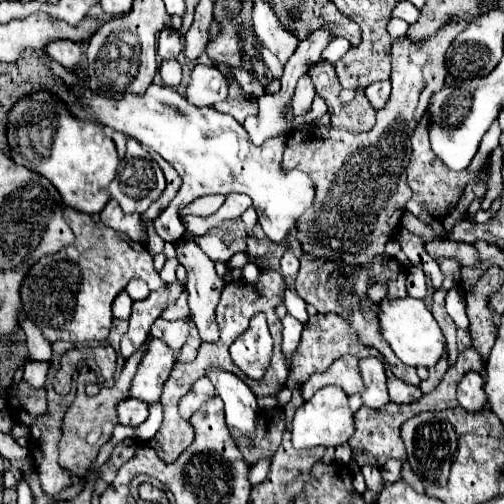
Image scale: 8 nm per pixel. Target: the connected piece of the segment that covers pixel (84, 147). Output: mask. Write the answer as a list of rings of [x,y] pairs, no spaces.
[[[37,92],[19,100],[7,116],[7,126],[11,158],[49,178],[67,206],[85,214],[97,214],[105,208],[119,156],[113,140],[103,134],[101,126],[73,120],[65,104],[57,102],[49,92]]]

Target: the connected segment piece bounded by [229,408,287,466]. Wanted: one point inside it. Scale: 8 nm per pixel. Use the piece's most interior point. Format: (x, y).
(270, 423)

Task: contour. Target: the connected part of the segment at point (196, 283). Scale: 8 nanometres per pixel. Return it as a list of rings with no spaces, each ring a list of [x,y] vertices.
[[[183,236],[181,240],[173,242],[173,246],[175,246],[179,264],[187,270],[187,292],[189,292],[189,310],[191,310],[189,318],[195,324],[195,328],[199,330],[201,342],[217,342],[219,328],[217,328],[217,320],[215,320],[215,308],[217,308],[217,300],[221,296],[221,290],[225,288],[225,282],[215,272],[215,262],[191,238]]]

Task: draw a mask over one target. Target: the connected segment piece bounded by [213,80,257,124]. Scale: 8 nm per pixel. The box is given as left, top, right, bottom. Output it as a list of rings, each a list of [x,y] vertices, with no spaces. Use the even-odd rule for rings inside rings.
[[[235,80],[229,82],[229,96],[227,96],[227,100],[217,102],[213,108],[217,112],[231,114],[239,124],[243,124],[243,120],[247,116],[255,116],[257,114],[257,102],[255,102],[255,98],[247,96]]]

